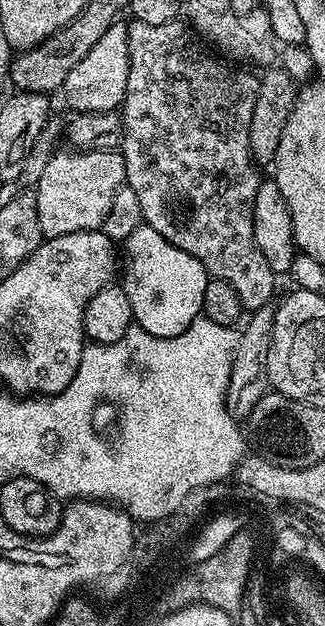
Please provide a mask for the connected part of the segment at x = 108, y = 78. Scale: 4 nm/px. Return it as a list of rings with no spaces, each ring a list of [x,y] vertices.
[[[118,21],[111,26],[98,39],[98,44],[70,68],[70,76],[66,76],[62,87],[62,95],[73,106],[73,111],[82,114],[96,112],[119,111],[124,104],[126,96],[126,80],[130,76],[130,40],[128,27],[123,21]]]

